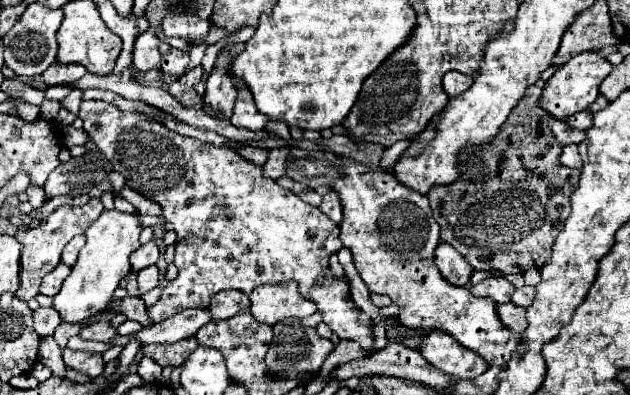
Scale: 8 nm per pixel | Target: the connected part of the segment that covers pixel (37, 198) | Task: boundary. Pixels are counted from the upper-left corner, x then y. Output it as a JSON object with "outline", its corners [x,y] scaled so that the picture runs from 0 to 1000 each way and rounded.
{"outline":[[[52,461],[46,466],[43,491],[46,491],[46,511],[49,511],[52,527],[62,527],[62,522],[68,516],[68,506],[71,506],[71,481],[68,481],[68,471],[52,471]]]}

